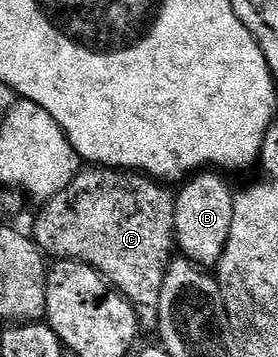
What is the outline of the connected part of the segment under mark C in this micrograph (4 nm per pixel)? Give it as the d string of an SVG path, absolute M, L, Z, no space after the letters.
M89 166L78 172L67 190L44 201L45 209L38 214L31 231L38 248L50 257L77 260L100 272L133 305L142 329L156 329L163 278L175 256L175 196L165 188L164 183L140 172Z

